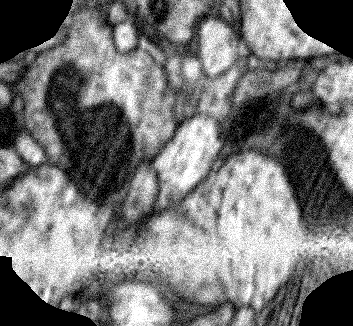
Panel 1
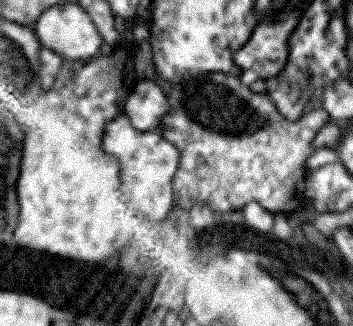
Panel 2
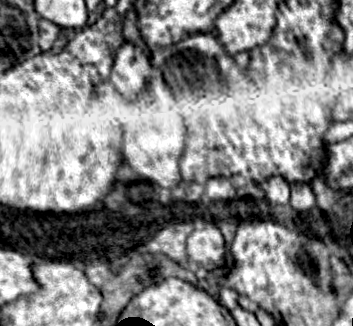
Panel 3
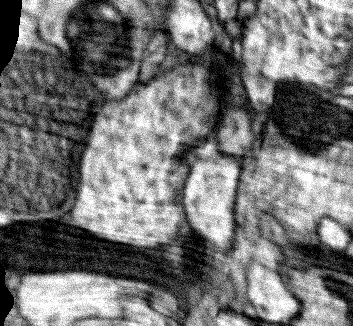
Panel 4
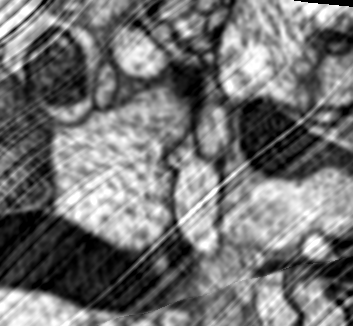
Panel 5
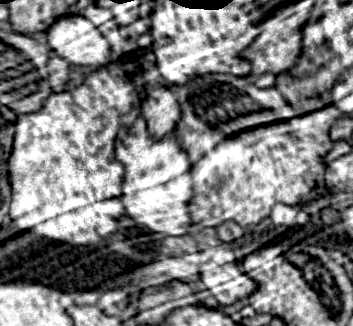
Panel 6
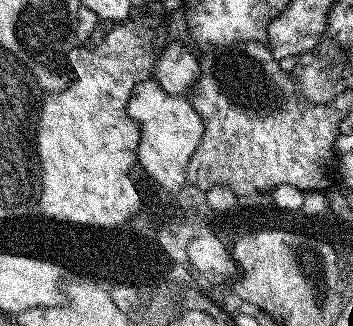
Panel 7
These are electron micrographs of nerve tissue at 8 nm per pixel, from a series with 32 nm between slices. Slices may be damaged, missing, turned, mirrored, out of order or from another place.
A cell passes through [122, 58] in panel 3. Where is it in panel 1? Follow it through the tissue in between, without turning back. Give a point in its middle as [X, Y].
[144, 187]

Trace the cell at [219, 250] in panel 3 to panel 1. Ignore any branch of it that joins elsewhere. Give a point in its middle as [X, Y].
[218, 40]

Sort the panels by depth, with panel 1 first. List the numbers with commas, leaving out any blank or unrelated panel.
1, 4, 5, 6, 2, 7, 3

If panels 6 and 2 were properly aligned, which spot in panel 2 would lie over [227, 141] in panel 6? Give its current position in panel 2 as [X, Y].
[217, 139]

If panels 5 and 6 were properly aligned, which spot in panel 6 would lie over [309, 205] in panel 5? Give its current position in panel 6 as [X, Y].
[266, 182]

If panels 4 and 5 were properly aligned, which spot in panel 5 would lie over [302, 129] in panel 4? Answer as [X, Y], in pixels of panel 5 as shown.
[277, 161]

